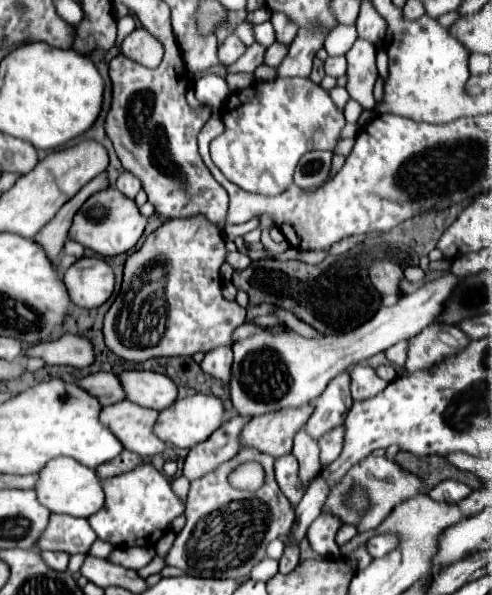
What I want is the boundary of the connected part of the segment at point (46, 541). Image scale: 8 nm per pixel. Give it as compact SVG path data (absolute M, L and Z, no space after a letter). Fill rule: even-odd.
M52 514L44 536L38 542L40 550L58 550L66 554L88 554L96 542L96 532L86 518Z

